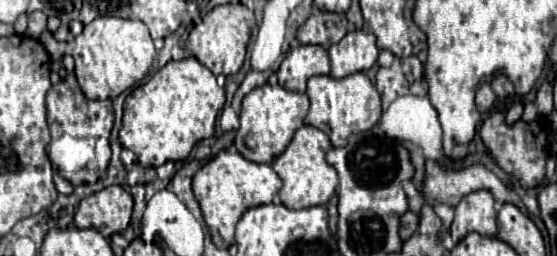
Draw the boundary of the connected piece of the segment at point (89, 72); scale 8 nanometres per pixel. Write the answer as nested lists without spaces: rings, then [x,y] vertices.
[[[98,17],[84,25],[80,35],[71,42],[57,41],[53,34],[45,30],[39,41],[48,49],[52,62],[60,61],[63,56],[71,55],[76,61],[76,79],[80,89],[90,99],[116,99],[122,91],[142,81],[156,57],[156,49],[148,27],[142,21],[130,21],[120,17]]]

